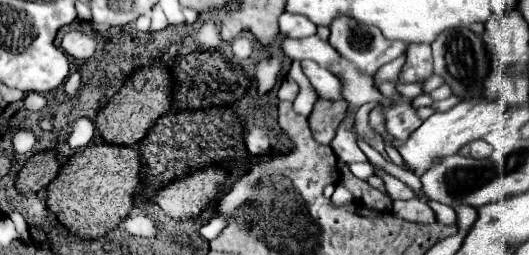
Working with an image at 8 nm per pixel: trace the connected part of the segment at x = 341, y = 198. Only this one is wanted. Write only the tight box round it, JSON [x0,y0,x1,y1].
[332,185,354,207]

